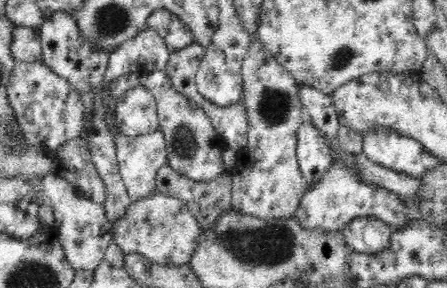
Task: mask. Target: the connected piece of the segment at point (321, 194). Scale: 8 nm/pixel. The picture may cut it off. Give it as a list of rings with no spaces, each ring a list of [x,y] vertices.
[[[332,164],[331,171],[324,180],[309,188],[302,196],[299,209],[293,217],[306,231],[340,235],[355,220],[364,217],[382,219],[394,232],[401,231],[410,222],[410,211],[406,203],[391,192],[383,188],[366,186],[355,174],[344,170],[343,166]]]

